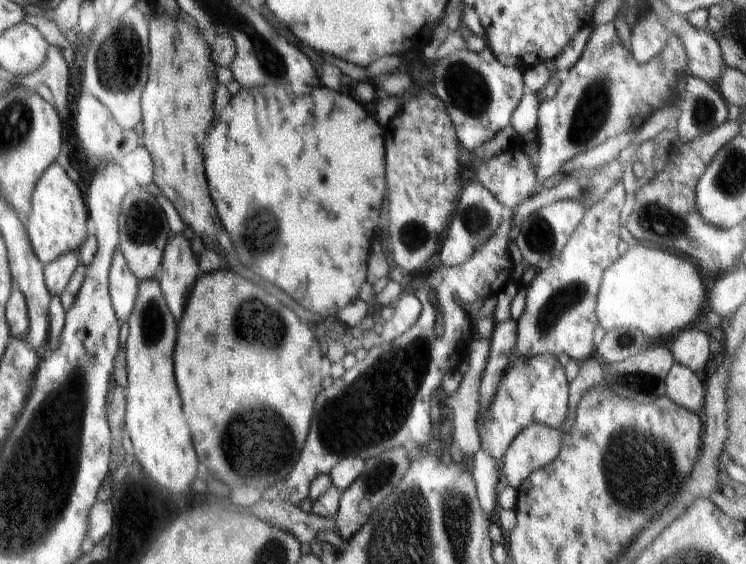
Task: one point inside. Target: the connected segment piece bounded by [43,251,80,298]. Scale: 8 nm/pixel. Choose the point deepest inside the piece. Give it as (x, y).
(57, 274)

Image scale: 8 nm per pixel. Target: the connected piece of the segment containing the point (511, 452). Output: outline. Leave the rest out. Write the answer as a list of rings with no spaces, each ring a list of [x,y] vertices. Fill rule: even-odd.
[[[532,423],[516,435],[500,466],[501,474],[514,490],[518,490],[534,470],[556,460],[562,448],[562,433],[563,428]]]

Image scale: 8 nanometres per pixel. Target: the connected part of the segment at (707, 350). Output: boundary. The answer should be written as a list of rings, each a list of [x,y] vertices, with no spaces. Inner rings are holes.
[[[686,328],[674,336],[674,342],[670,346],[675,362],[687,366],[690,370],[704,377],[709,369],[710,354],[713,350],[713,342],[709,342],[704,331],[696,328]]]

